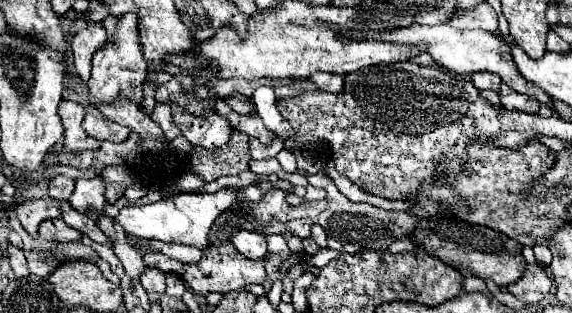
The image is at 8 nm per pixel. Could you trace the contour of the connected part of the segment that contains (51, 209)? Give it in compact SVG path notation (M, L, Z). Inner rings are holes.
M42 197L42 199L30 199L20 203L16 207L16 213L22 227L28 231L28 235L38 237L38 225L46 219L60 217L60 207L58 207L58 201L50 197Z

